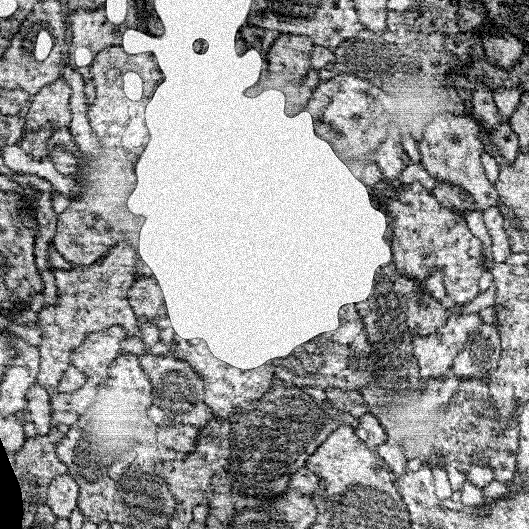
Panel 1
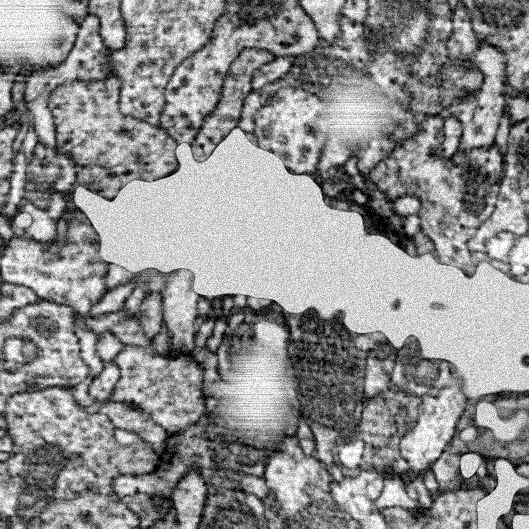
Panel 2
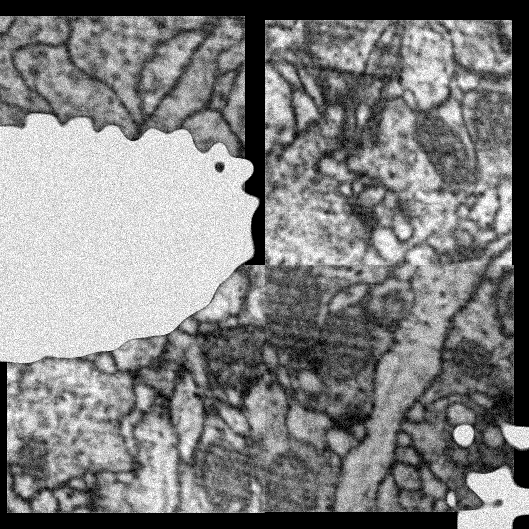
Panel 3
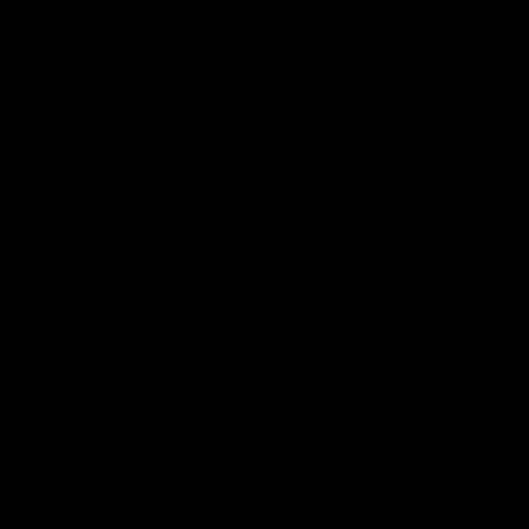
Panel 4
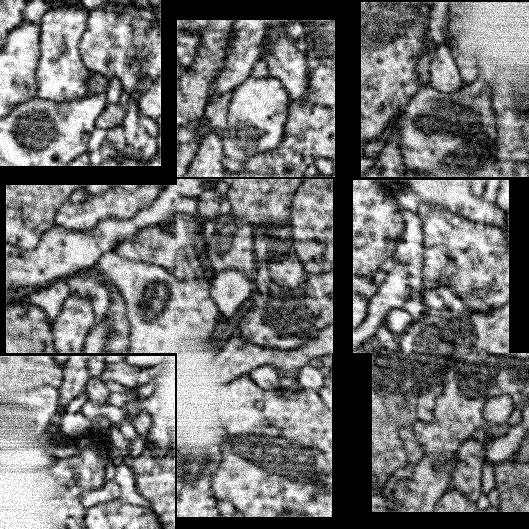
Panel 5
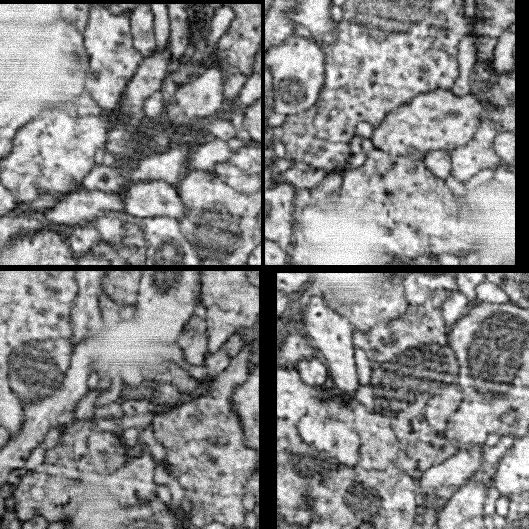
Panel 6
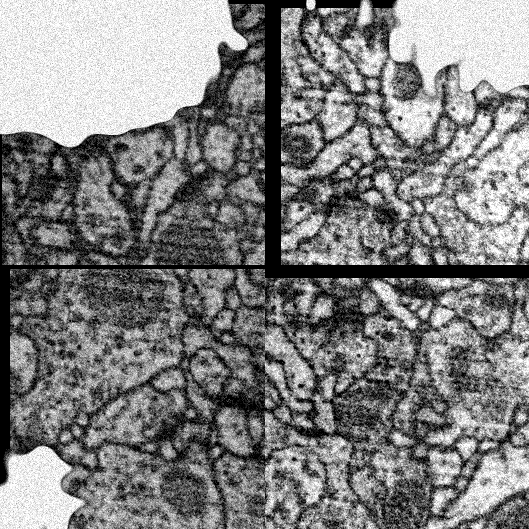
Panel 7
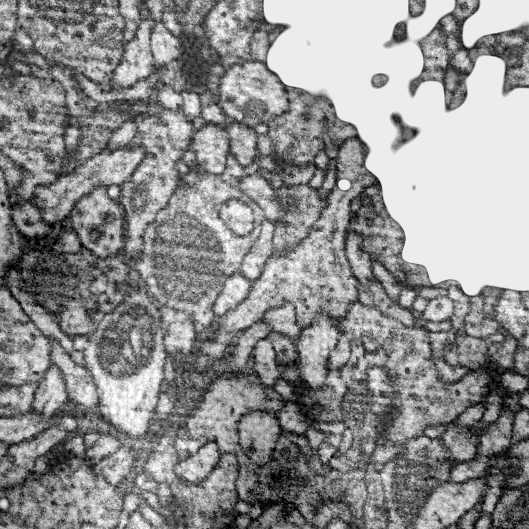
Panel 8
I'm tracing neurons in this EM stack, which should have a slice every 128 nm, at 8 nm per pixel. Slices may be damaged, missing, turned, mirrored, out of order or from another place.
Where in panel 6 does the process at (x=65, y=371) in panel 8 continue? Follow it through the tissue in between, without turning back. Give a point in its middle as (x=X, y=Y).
(x=167, y=373)

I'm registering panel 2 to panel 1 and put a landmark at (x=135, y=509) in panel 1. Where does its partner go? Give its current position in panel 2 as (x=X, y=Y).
(x=91, y=524)

